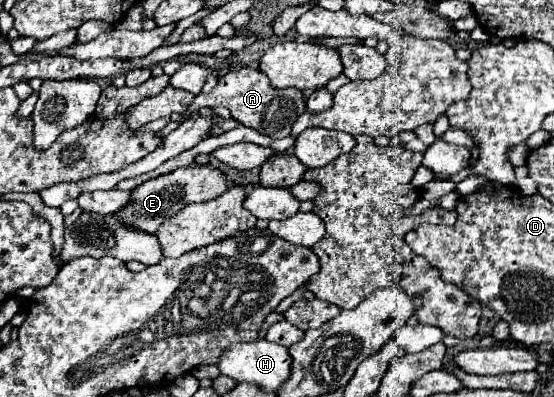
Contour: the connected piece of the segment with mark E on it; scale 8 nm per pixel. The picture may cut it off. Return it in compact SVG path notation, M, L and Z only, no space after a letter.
M192 162L186 168L176 168L168 174L150 178L146 182L142 182L140 186L136 186L132 190L132 202L128 202L128 206L124 206L124 210L118 210L116 214L112 214L114 218L118 218L120 222L124 222L124 226L132 226L140 232L148 232L148 234L156 234L156 230L174 214L178 214L184 206L188 204L200 204L212 198L218 198L220 194L224 194L230 188L230 182L226 178L226 174L222 174L218 168L214 168L212 164L198 164Z

